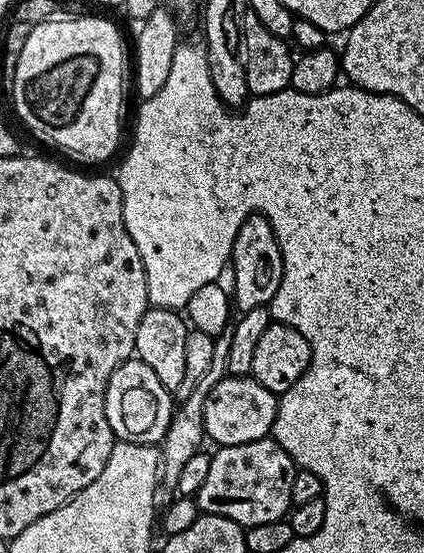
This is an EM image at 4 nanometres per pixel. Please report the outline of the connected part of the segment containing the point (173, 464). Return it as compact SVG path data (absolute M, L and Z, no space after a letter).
M227 333L215 336L213 361L209 364L208 371L202 375L201 381L197 381L197 389L193 389L189 393L189 397L182 400L174 408L171 424L159 447L159 486L157 491L160 496L167 495L166 497L171 497L176 494L179 478L181 477L181 469L189 462L189 457L193 457L204 446L203 443L205 443L207 433L205 421L203 420L205 417L205 397L209 397L211 390L222 379L228 378L227 362L229 361L230 340L231 336Z

